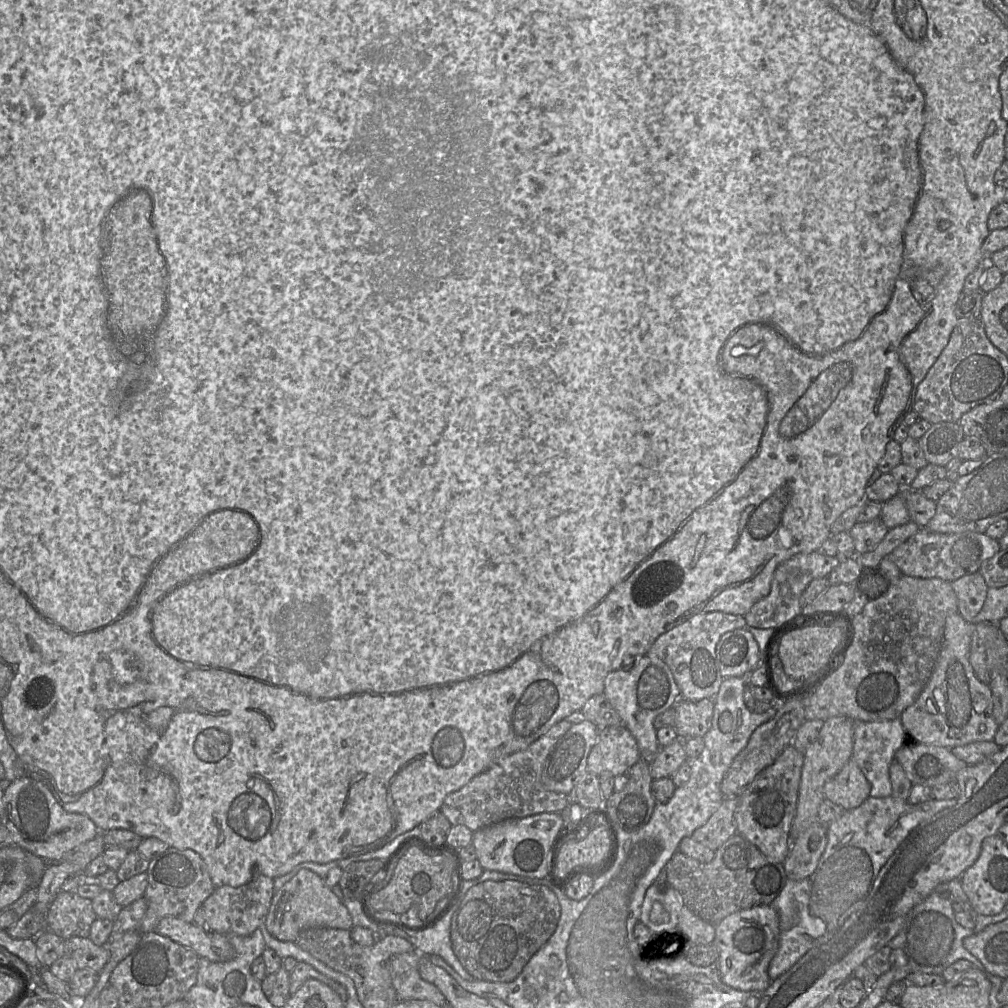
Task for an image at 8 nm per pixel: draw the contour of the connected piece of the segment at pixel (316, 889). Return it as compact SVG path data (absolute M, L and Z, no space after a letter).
M301 869L274 893L265 926L276 939L295 943L299 933L304 929L327 927L350 930L353 921L346 906L324 883L323 878L310 869Z

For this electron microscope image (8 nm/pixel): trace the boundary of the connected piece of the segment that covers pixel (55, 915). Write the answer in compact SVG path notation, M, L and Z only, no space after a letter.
M60 891L48 909L46 928L64 940L71 937L88 938L96 918L92 900L81 897L76 891Z

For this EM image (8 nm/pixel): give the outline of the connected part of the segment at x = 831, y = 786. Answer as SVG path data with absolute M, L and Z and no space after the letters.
M851 758L838 774L825 783L823 790L825 798L850 810L870 796L871 784Z

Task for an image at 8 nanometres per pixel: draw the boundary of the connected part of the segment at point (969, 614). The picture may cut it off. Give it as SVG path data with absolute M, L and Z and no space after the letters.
M979 571L951 582L958 601L958 613L972 623L986 600L988 586Z

